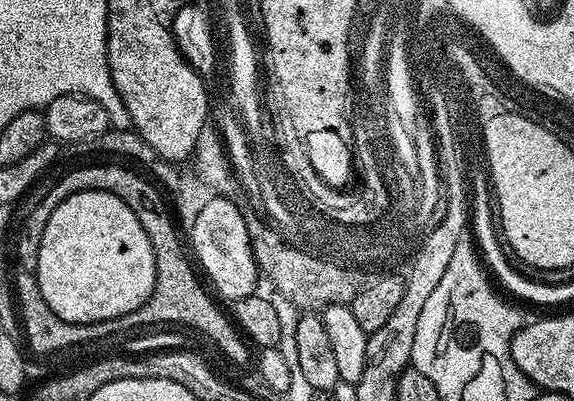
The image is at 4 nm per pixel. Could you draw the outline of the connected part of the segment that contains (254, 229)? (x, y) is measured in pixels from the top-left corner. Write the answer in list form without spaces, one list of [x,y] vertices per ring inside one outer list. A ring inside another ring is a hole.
[[[245,207],[247,234],[250,236],[251,248],[255,254],[256,266],[259,273],[270,280],[274,290],[286,296],[296,307],[302,310],[320,310],[325,306],[349,305],[358,297],[357,287],[361,284],[358,275],[343,273],[333,269],[333,266],[321,265],[305,257],[298,249],[294,249],[284,241],[280,232],[257,210]],[[267,245],[272,246],[272,251]]]

